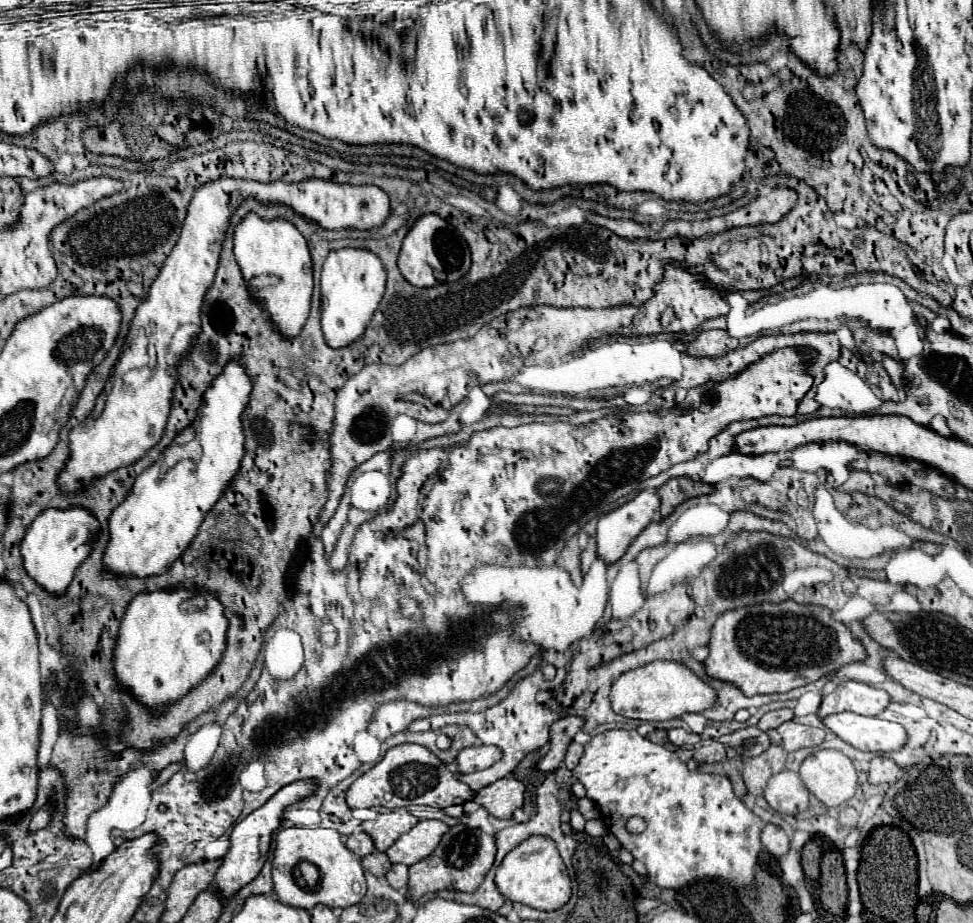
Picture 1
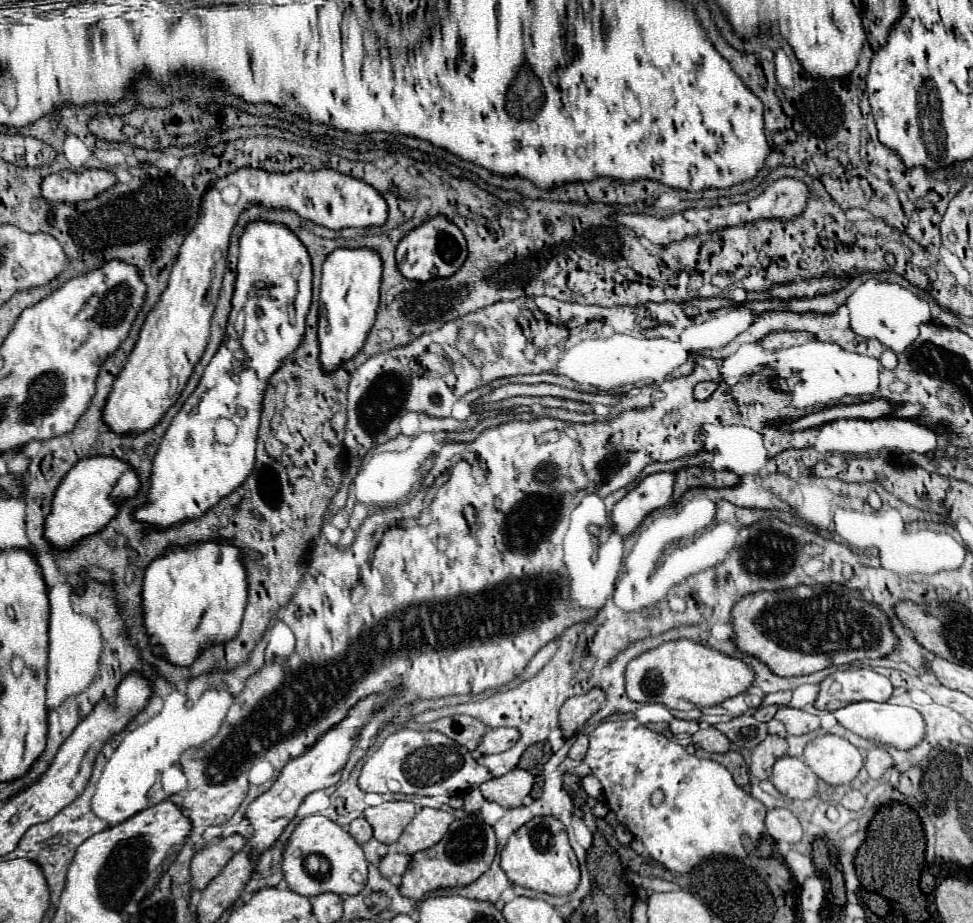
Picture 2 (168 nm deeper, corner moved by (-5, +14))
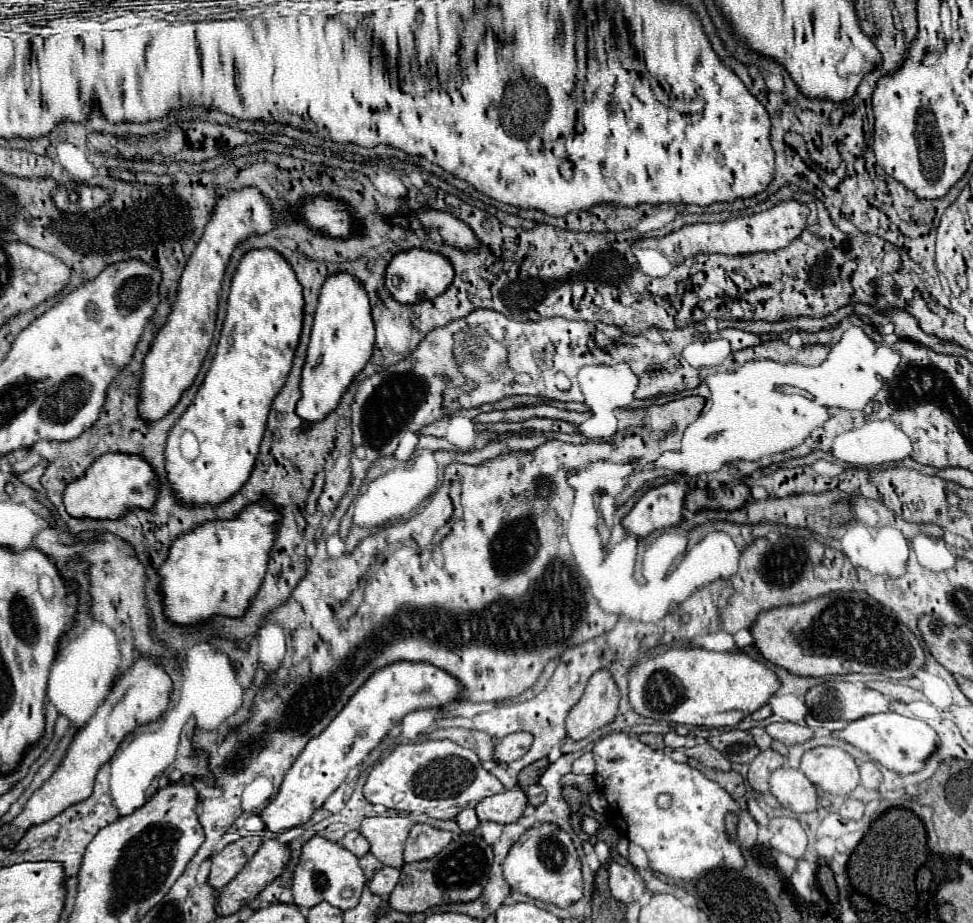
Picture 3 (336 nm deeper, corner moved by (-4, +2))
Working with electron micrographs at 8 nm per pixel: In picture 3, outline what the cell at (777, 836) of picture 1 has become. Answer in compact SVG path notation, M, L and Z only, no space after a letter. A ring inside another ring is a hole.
M775 817L769 823L771 847L799 859L807 847L807 835L801 823L793 817Z

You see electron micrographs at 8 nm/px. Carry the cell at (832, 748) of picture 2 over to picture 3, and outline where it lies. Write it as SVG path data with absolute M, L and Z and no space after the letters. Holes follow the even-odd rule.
M839 747L809 749L799 769L815 787L831 795L849 795L859 785L859 767L855 759Z

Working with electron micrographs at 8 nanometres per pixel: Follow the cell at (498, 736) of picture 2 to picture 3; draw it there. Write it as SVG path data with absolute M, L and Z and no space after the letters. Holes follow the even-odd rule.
M519 731L519 733L511 733L507 737L503 737L497 747L495 747L495 761L499 763L511 763L521 759L527 751L529 745L533 743L533 735Z

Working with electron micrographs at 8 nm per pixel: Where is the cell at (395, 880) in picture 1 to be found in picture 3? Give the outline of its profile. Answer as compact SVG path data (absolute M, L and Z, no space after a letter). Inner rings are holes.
M383 867L369 881L369 889L371 889L371 893L375 893L379 897L387 897L393 891L393 887L397 885L397 881L399 881L399 871L393 867Z

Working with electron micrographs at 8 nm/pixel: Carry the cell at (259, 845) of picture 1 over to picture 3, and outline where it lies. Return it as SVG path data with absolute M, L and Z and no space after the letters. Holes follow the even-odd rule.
M395 661L375 671L325 731L305 745L293 767L287 771L277 797L261 811L265 827L273 833L283 833L285 829L307 823L325 799L345 781L347 773L357 767L407 713L447 707L457 701L461 693L463 685L457 677L425 661Z

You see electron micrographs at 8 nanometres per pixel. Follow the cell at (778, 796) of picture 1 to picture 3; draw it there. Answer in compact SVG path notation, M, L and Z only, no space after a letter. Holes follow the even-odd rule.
M777 769L771 775L771 793L777 801L795 811L795 813L809 813L817 807L817 789L815 785L799 771L799 769Z

